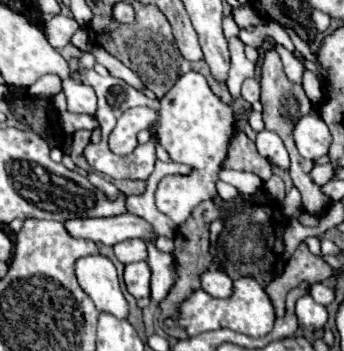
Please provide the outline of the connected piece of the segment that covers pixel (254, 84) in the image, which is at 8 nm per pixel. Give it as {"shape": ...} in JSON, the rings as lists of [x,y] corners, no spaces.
{"shape":[[[246,78],[242,84],[242,98],[248,102],[256,102],[260,98],[260,82],[256,78]]]}

